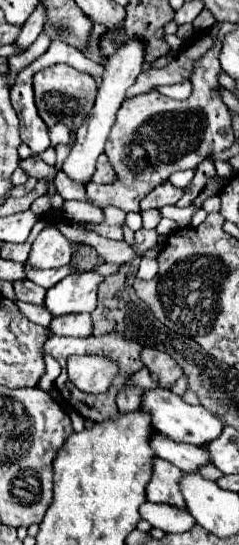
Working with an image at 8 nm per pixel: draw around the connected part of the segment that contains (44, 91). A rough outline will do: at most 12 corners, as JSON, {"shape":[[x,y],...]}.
{"shape":[[70,65],[34,75],[38,115],[78,129],[98,85]]}

